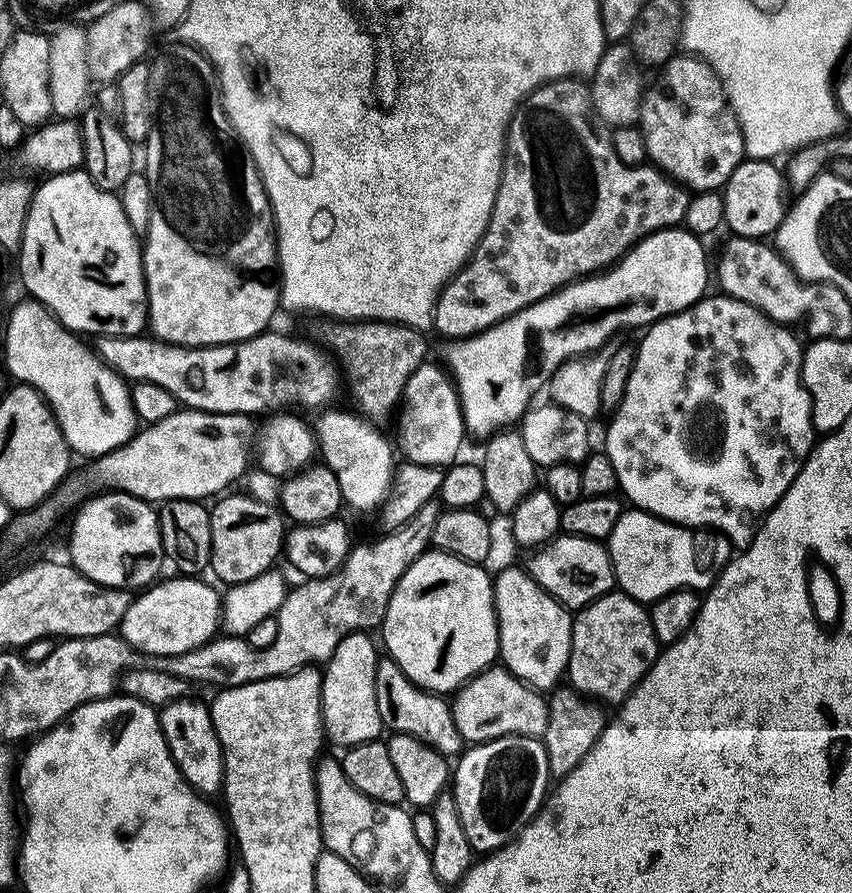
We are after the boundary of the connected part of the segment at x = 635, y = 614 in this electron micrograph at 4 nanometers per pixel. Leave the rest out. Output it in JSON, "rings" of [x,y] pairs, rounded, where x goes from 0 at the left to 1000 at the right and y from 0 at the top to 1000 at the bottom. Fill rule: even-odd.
{"rings":[[[724,661],[675,686],[671,731],[664,757],[670,769],[684,779],[709,791],[727,791],[754,763],[766,756],[776,729],[775,716],[768,710],[764,684]]]}

